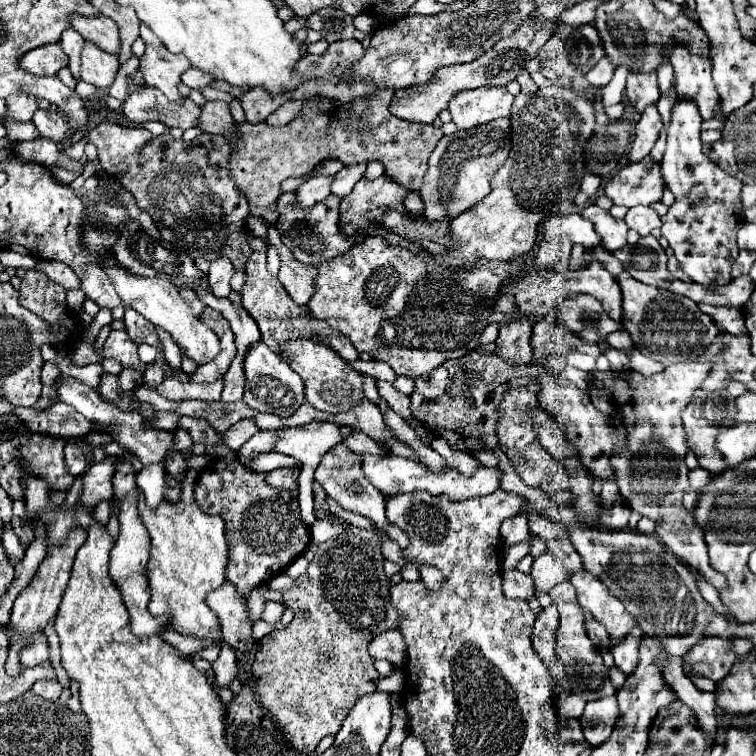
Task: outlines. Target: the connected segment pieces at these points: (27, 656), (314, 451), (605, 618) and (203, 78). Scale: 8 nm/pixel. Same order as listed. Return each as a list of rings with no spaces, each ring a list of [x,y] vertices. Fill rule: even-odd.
[[[40,635],[36,639],[36,643],[28,645],[22,655],[20,655],[20,661],[24,667],[36,667],[36,665],[42,665],[48,661],[48,653],[50,653],[50,647],[48,647],[48,641],[44,635]]]
[[[312,421],[312,423],[302,425],[302,427],[282,429],[282,439],[278,441],[278,447],[274,447],[274,451],[290,455],[302,463],[300,477],[298,477],[298,503],[300,503],[300,517],[304,519],[306,525],[312,525],[316,521],[316,517],[312,513],[312,509],[314,509],[314,495],[312,495],[314,471],[316,471],[322,455],[340,441],[342,441],[342,427],[338,427],[334,423],[326,423],[326,421]]]
[[[584,569],[574,573],[570,581],[576,587],[576,599],[582,609],[590,611],[594,619],[598,619],[608,629],[614,643],[634,627],[632,615],[618,599],[614,599],[614,595],[610,595],[610,591],[606,591],[606,585],[600,579],[594,579],[594,575]]]
[[[190,67],[188,71],[182,73],[182,83],[188,85],[190,89],[202,89],[202,87],[206,87],[208,83],[212,83],[212,79],[210,79],[206,73]]]

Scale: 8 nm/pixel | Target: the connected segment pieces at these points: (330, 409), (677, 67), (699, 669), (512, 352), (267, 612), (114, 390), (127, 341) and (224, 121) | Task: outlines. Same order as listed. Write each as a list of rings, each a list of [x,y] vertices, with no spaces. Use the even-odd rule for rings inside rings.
[[[290,341],[284,345],[282,359],[288,361],[288,365],[302,377],[304,387],[306,387],[306,401],[326,413],[344,413],[354,409],[362,399],[364,399],[364,389],[362,389],[362,375],[356,373],[346,361],[342,361],[332,349],[314,343],[314,341]]]
[[[676,47],[672,51],[670,63],[674,67],[676,97],[694,101],[702,121],[710,121],[720,105],[718,91],[710,77],[712,65],[690,55],[684,47]]]
[[[704,637],[694,647],[682,655],[684,675],[708,677],[712,681],[722,681],[722,667],[732,667],[736,663],[734,653],[730,653],[730,641],[718,637]]]
[[[512,319],[500,325],[500,335],[496,339],[496,355],[502,359],[510,359],[514,363],[530,363],[532,361],[532,323],[528,319]]]
[[[268,601],[268,603],[266,603],[266,609],[264,609],[264,613],[262,613],[262,619],[264,619],[266,623],[276,623],[276,621],[280,621],[282,613],[284,613],[284,605],[278,605],[278,603],[274,603],[274,601]]]
[[[106,371],[100,375],[98,393],[102,395],[102,399],[106,399],[106,401],[110,401],[110,403],[118,403],[118,401],[124,399],[124,395],[126,395],[126,391],[120,389],[118,377],[116,377],[116,375],[110,375],[110,373],[106,373]]]
[[[120,329],[120,331],[110,331],[108,341],[104,343],[104,351],[100,351],[100,355],[102,357],[114,357],[124,367],[134,367],[138,371],[144,371],[146,363],[140,363],[136,349],[138,349],[138,345],[126,335],[124,329]]]
[[[208,101],[202,107],[202,113],[198,117],[198,125],[196,127],[206,133],[226,135],[232,125],[234,125],[234,121],[230,117],[228,105],[224,101]]]

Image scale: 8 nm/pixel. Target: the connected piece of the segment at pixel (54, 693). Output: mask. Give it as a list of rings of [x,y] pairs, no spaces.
[[[40,679],[40,681],[34,683],[32,691],[34,691],[36,695],[44,697],[44,699],[56,701],[56,699],[60,697],[60,693],[62,693],[62,685],[60,685],[58,681],[54,681],[54,679]]]

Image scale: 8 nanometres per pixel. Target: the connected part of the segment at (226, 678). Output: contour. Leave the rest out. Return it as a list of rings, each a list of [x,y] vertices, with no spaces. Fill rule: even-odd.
[[[228,645],[220,647],[220,655],[214,661],[214,673],[216,673],[216,685],[222,689],[230,687],[232,679],[236,677],[236,657]]]

